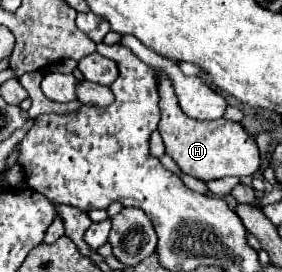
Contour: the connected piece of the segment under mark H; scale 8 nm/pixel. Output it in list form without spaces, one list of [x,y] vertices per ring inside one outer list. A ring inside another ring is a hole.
[[[153,68],[153,72],[159,78],[159,96],[161,96],[159,132],[165,142],[167,154],[179,164],[183,174],[191,174],[191,176],[207,182],[207,180],[217,180],[217,178],[225,178],[225,176],[245,178],[245,176],[253,176],[259,170],[261,156],[259,156],[257,142],[239,122],[233,122],[227,118],[209,120],[209,122],[189,118],[177,102],[173,82],[167,76],[167,72],[163,72],[161,68]]]

